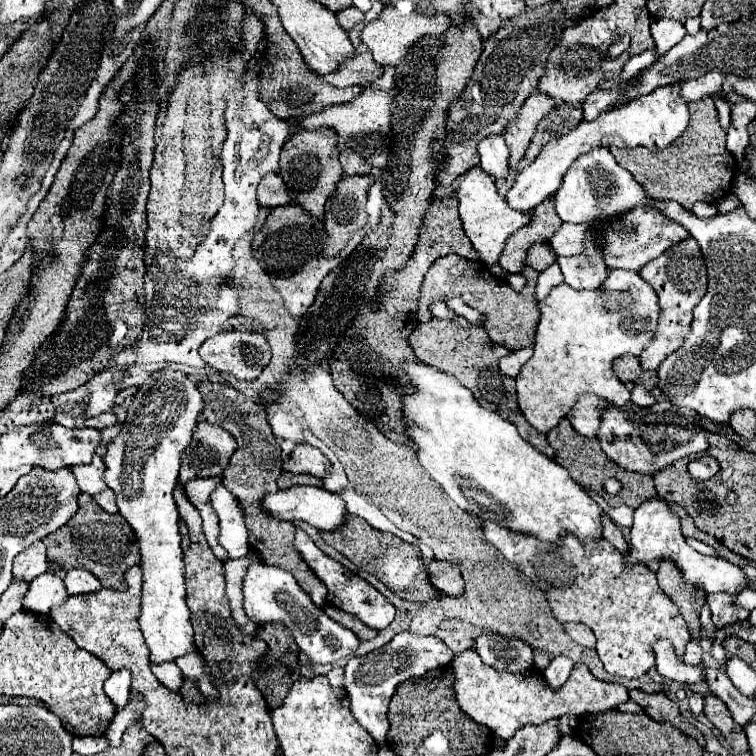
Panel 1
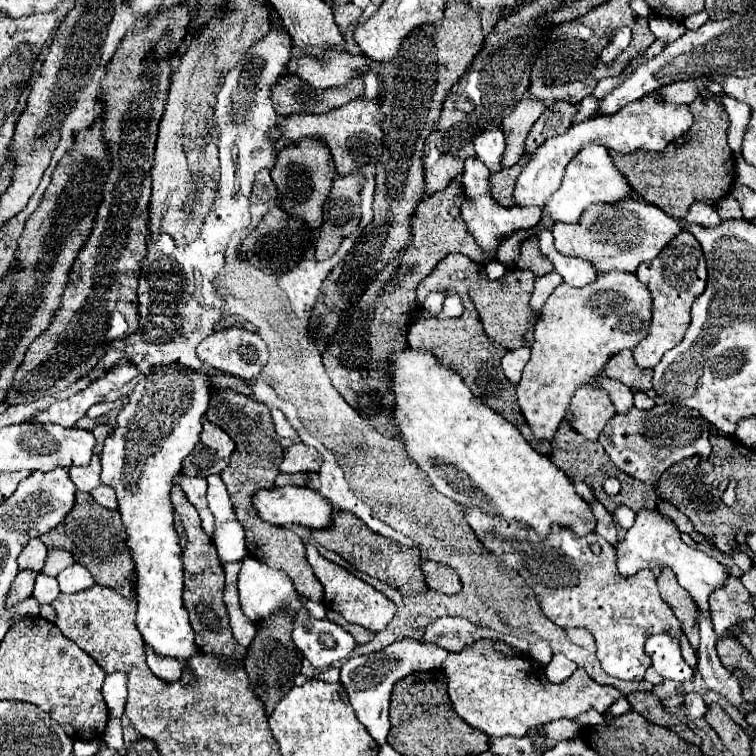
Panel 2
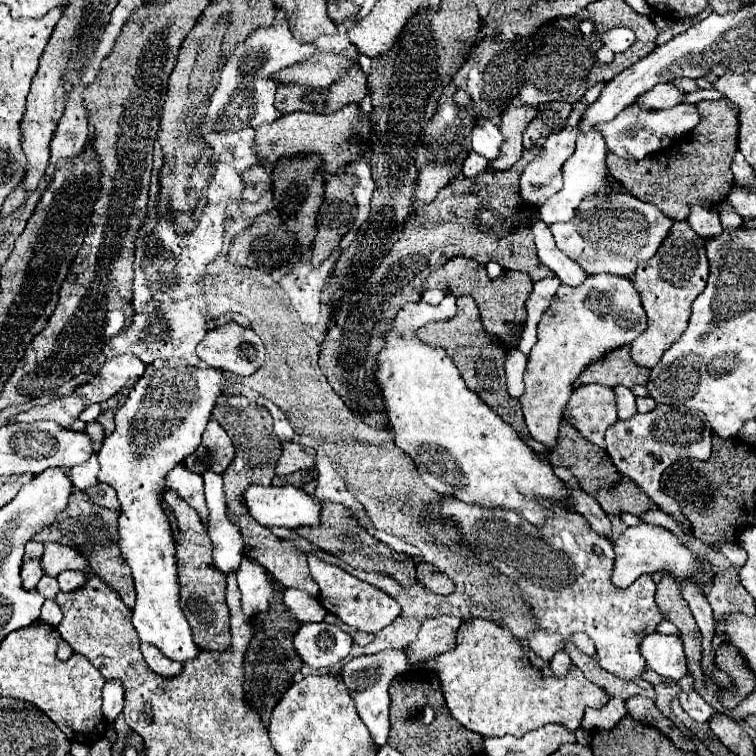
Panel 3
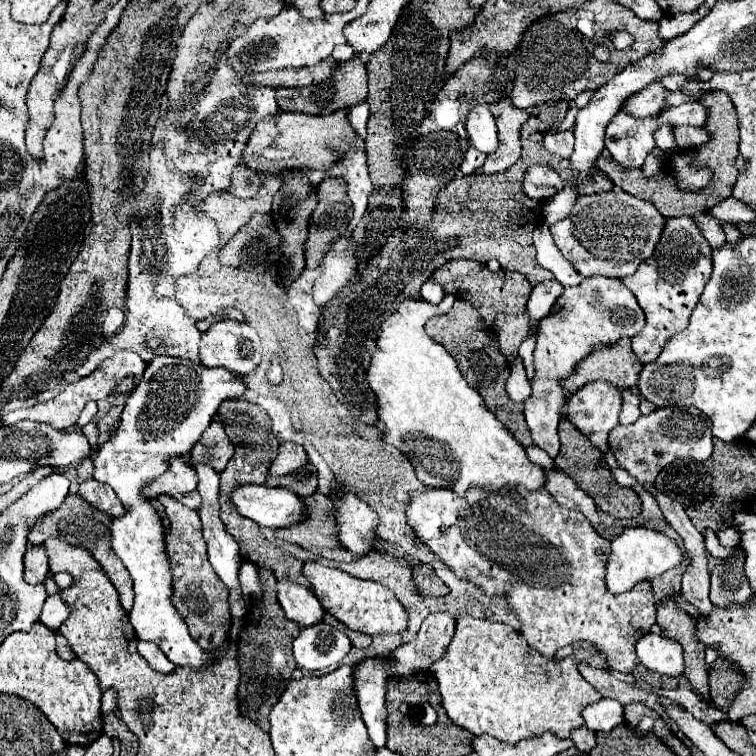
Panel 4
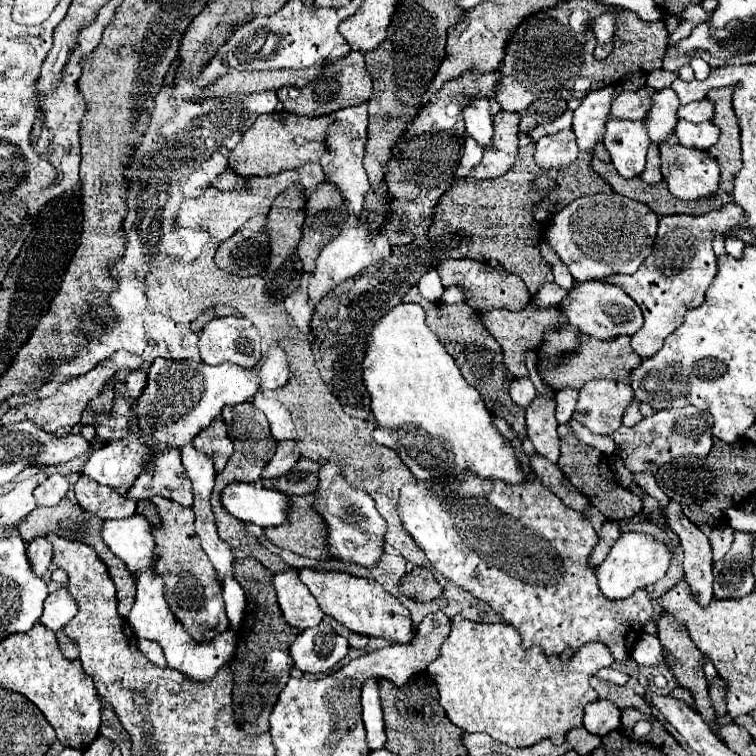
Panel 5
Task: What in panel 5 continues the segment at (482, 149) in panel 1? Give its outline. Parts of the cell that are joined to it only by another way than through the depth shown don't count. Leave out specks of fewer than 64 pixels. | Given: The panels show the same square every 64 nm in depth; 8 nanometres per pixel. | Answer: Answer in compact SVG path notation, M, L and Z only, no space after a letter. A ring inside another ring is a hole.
M488 98L472 100L468 106L464 106L462 118L464 118L466 132L472 138L476 138L478 144L488 146L492 142L494 130L492 130L492 114L490 114L490 100Z

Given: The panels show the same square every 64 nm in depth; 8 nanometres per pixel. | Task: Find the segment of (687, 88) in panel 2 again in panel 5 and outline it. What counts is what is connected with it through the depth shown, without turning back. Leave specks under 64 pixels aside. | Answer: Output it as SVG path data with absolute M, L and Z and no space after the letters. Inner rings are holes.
M644 86L640 90L620 90L610 106L608 118L616 120L644 120L650 110L652 88Z

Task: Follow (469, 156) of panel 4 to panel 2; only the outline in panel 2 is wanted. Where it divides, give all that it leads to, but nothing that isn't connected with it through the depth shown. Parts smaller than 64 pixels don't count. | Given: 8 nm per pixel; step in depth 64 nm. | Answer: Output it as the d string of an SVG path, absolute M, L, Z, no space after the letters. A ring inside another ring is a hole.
M590 142L586 144L566 166L564 172L564 182L560 186L558 192L552 194L552 198L544 204L546 214L556 220L556 222L576 222L582 214L584 208L588 208L588 204L594 202L616 202L622 198L630 198L632 190L628 190L628 180L624 180L624 176L620 176L620 172L616 172L608 150L602 144ZM468 158L464 162L464 174L462 174L462 184L464 184L464 194L466 194L466 202L462 204L462 218L468 226L468 230L472 232L474 240L484 248L484 250L492 250L492 248L498 248L500 240L506 236L506 234L512 234L516 230L528 230L528 228L534 228L540 218L542 218L542 210L540 208L504 208L500 204L496 204L492 198L490 198L490 192L488 192L488 168L484 166L484 162L480 158Z

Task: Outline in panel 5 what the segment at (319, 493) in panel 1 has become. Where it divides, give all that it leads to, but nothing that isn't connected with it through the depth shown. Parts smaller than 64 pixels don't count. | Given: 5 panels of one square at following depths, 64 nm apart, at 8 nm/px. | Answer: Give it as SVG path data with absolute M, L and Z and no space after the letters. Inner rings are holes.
M232 482L220 492L220 502L228 514L238 520L268 528L284 522L284 508L288 508L286 494L266 490L262 484Z

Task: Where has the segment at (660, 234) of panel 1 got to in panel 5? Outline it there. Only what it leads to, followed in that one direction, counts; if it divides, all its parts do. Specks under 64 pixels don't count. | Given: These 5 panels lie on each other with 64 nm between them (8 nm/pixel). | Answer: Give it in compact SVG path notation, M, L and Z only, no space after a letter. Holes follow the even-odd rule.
M616 192L592 194L570 202L560 210L550 228L546 240L556 256L568 266L576 282L596 280L610 274L632 274L650 254L658 228L658 216L640 202L628 200Z

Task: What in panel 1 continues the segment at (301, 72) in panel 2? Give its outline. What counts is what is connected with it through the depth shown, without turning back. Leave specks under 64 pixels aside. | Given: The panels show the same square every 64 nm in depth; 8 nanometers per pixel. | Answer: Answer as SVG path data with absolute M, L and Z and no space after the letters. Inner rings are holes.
M360 52L342 62L332 74L318 74L320 80L336 86L336 88L346 88L346 86L362 86L366 88L368 82L378 80L382 74L382 68L372 60L370 52Z

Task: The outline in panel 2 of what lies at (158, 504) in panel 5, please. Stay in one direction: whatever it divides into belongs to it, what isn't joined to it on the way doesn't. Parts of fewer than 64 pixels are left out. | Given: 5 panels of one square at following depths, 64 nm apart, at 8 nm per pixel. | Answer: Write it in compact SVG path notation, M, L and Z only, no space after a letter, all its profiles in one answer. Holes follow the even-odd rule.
M176 486L172 488L170 502L172 502L174 510L180 514L184 532L188 536L188 544L182 550L180 558L184 564L184 608L190 614L190 624L192 624L194 634L196 634L196 646L202 652L212 650L218 656L234 656L236 660L242 662L246 648L240 648L236 644L232 630L230 630L230 624L228 624L228 612L226 612L226 606L222 602L224 568L218 562L216 548L214 548L212 540L208 538L208 534L202 530L198 512L192 508L192 504L188 504L188 500L184 500L184 492L180 492L180 488L176 488Z

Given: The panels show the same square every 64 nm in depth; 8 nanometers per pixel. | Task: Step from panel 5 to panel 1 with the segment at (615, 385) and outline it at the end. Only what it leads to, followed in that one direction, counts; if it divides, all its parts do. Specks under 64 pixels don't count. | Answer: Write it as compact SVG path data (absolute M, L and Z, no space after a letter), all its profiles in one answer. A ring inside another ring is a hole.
M580 394L576 404L572 406L572 410L568 412L568 420L572 424L572 428L584 436L584 438L596 438L598 436L598 428L602 422L602 412L604 408L608 408L608 400L596 396L596 394Z

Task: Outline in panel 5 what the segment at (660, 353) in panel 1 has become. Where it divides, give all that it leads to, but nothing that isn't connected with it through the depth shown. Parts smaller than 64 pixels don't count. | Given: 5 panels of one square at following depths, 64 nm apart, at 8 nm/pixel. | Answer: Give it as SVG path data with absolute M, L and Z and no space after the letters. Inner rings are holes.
M728 204L728 208L720 208L720 212L710 212L698 218L686 214L662 216L652 252L638 272L600 278L600 282L620 286L644 314L644 326L632 336L632 348L638 352L638 356L648 358L656 354L662 348L664 338L680 326L684 312L704 304L706 290L718 274L716 254L712 252L714 234L726 234L740 220L744 220L744 212L740 212L738 204Z

